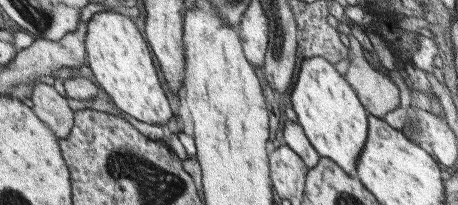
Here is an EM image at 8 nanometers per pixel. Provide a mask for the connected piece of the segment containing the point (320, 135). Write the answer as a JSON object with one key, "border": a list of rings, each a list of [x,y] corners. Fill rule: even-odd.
{"border":[[[322,57],[303,59],[295,85],[290,90],[290,102],[296,113],[296,124],[303,128],[308,143],[319,156],[332,160],[345,174],[356,179],[356,158],[366,138],[366,110],[334,65]]]}

